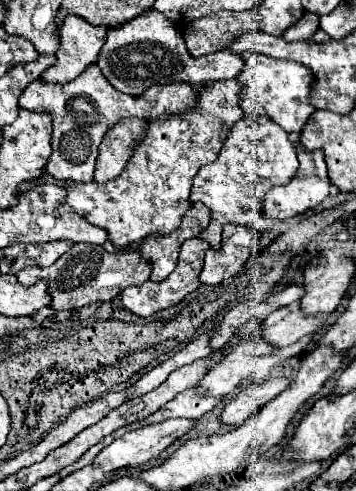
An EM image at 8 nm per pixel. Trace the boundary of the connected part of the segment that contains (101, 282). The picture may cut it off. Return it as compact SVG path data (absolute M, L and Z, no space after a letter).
M74 243L70 251L66 251L54 265L50 267L28 267L22 269L16 277L22 285L32 285L38 279L48 281L48 295L52 297L50 307L54 309L80 309L84 305L96 301L112 301L130 285L142 285L152 271L148 271L148 263L140 259L140 251L124 251L124 253L108 253L100 245L92 243Z

